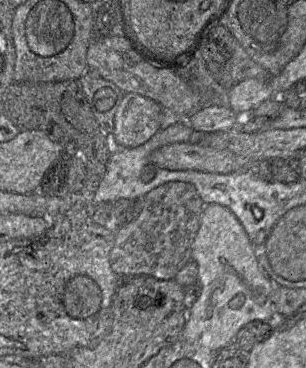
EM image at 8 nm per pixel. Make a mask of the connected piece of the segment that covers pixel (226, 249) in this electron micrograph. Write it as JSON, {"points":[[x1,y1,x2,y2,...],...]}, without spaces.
{"points":[[219,204,204,206,191,260,198,267,201,294,188,310,182,340,217,351,235,342,239,330,247,323,268,321,277,312,272,294,282,286,263,273,247,233,228,208]]}

